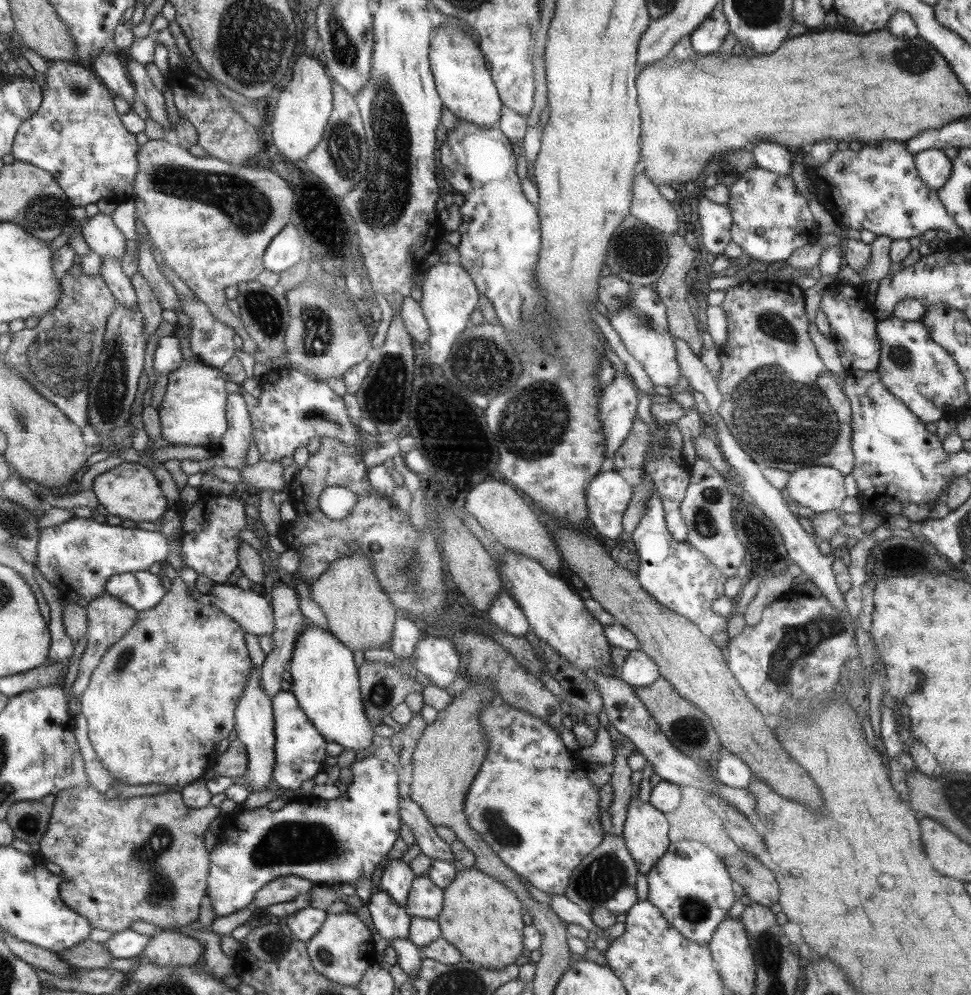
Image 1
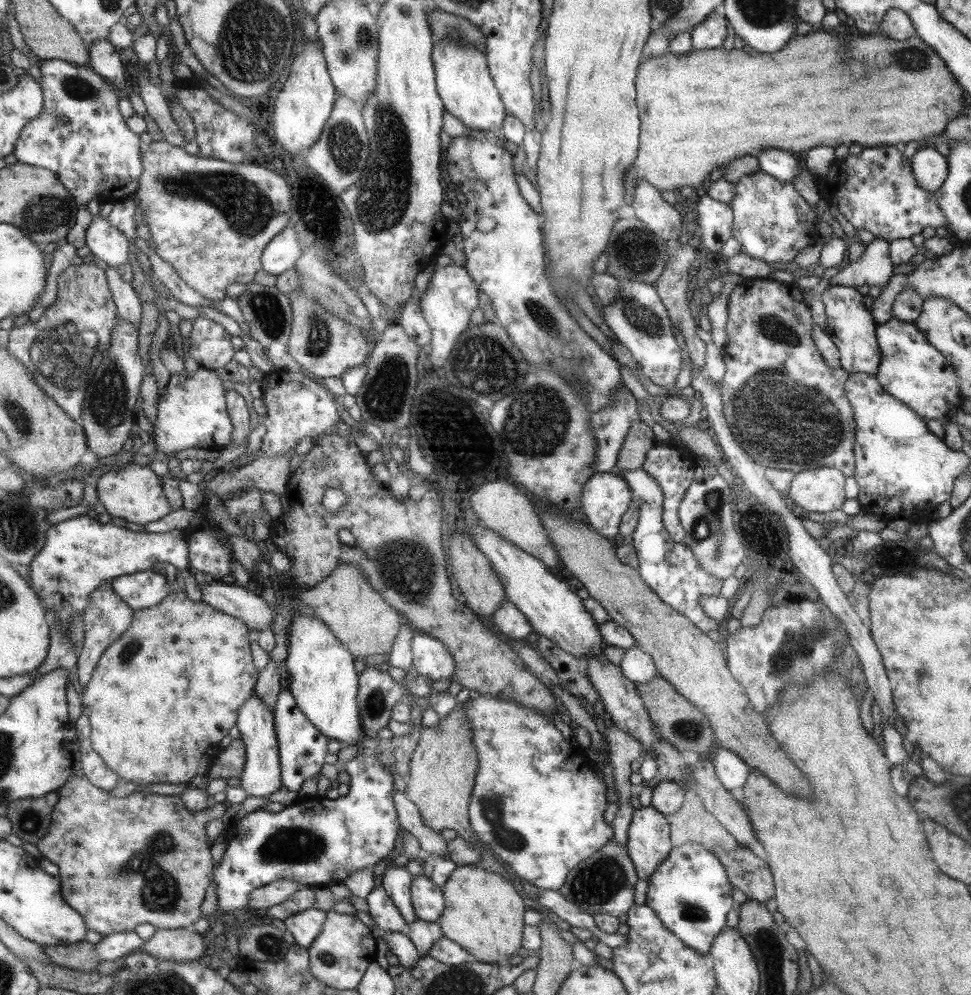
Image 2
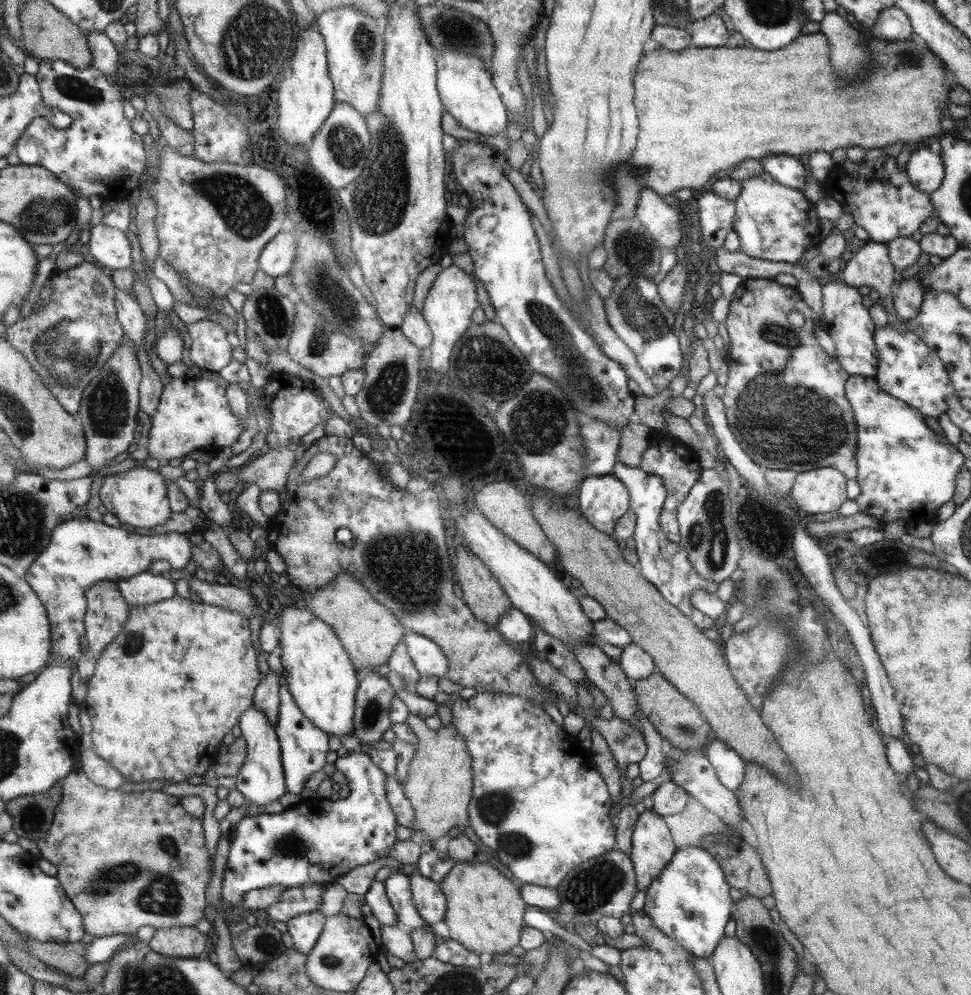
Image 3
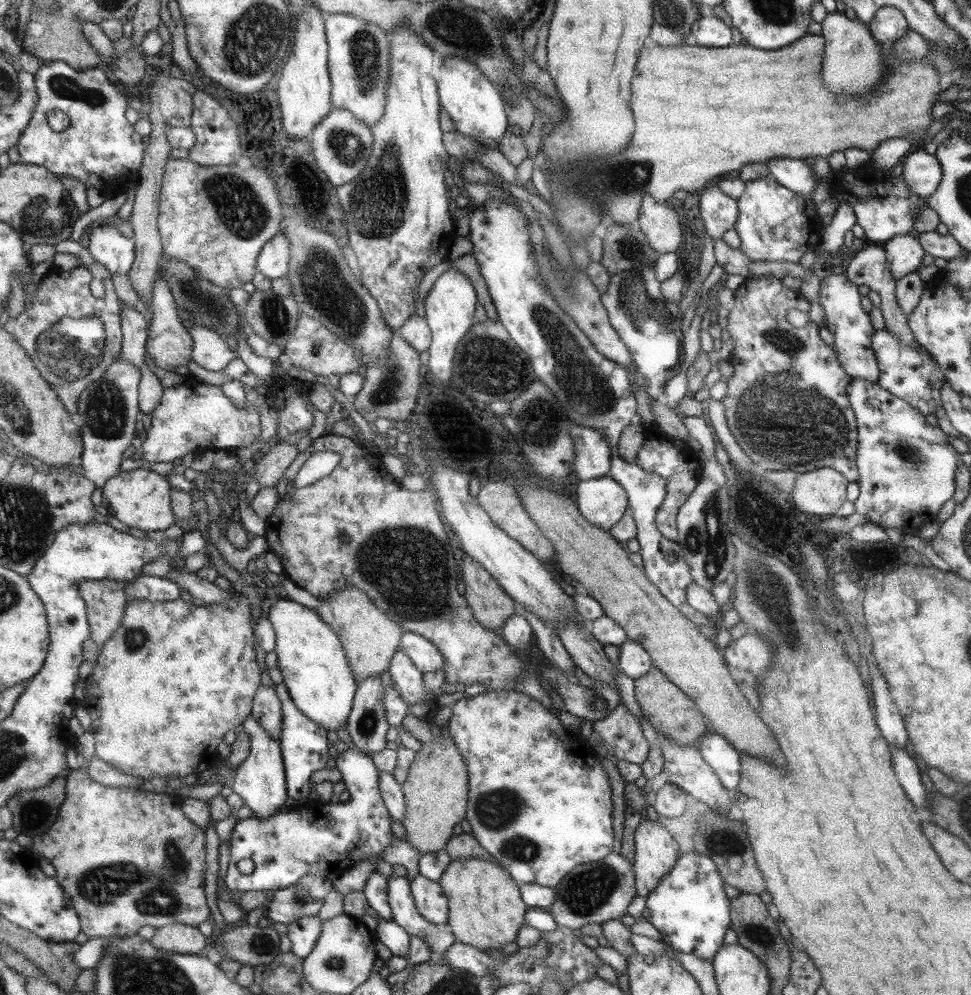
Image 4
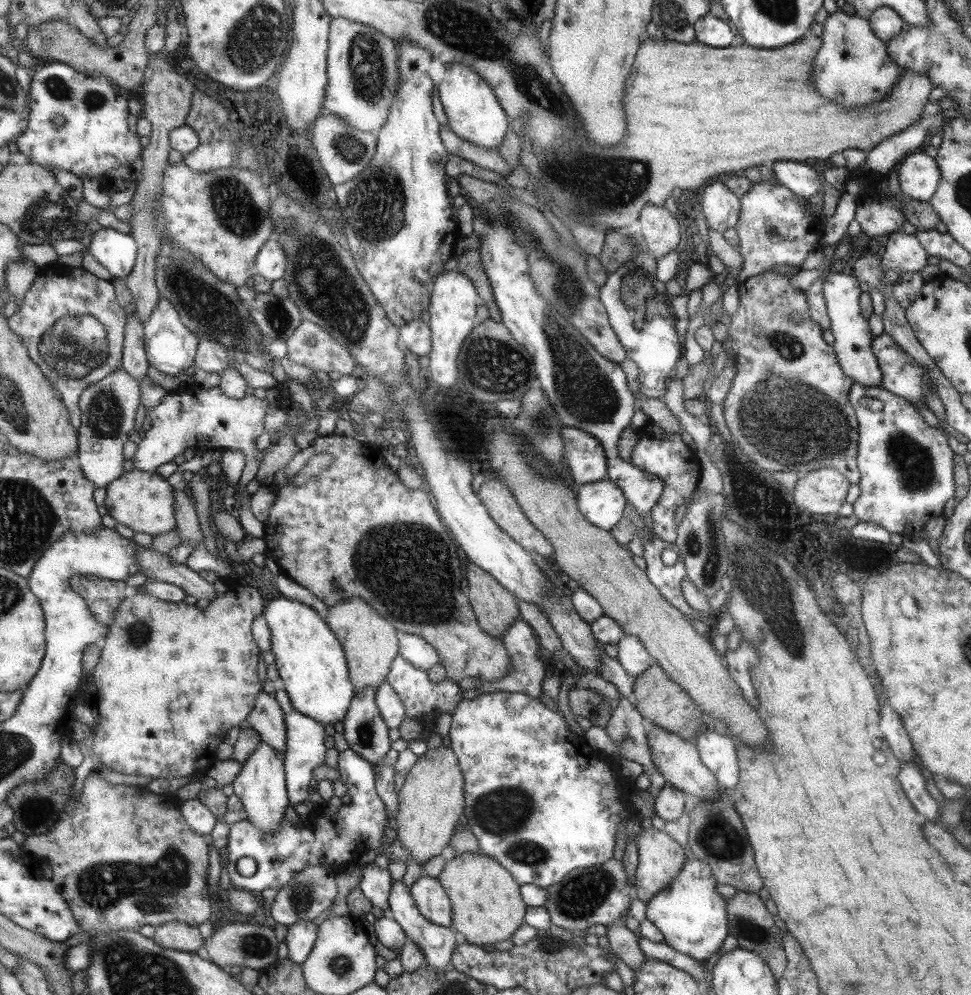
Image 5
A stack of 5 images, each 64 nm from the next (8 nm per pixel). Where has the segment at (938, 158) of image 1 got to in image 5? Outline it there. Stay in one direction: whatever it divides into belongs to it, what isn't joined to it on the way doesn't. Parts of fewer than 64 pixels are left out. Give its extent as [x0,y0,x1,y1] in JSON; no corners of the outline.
[896,152,941,202]

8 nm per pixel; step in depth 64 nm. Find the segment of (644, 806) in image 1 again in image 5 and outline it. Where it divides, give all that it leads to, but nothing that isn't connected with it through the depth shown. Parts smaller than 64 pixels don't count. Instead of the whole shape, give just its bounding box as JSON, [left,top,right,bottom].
[634,822,685,903]

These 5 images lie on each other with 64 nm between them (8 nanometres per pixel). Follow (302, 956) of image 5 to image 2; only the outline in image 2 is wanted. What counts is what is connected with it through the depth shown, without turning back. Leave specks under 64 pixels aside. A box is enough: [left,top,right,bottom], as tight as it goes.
[283,908,326,948]

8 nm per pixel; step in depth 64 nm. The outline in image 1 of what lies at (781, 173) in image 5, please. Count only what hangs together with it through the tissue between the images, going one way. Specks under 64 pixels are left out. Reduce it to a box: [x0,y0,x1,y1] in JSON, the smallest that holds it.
[750,142,790,176]

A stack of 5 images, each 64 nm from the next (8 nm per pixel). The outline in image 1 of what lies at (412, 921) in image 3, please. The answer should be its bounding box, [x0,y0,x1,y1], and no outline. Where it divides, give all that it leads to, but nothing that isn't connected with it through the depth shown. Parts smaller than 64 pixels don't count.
[379,859,414,909]

